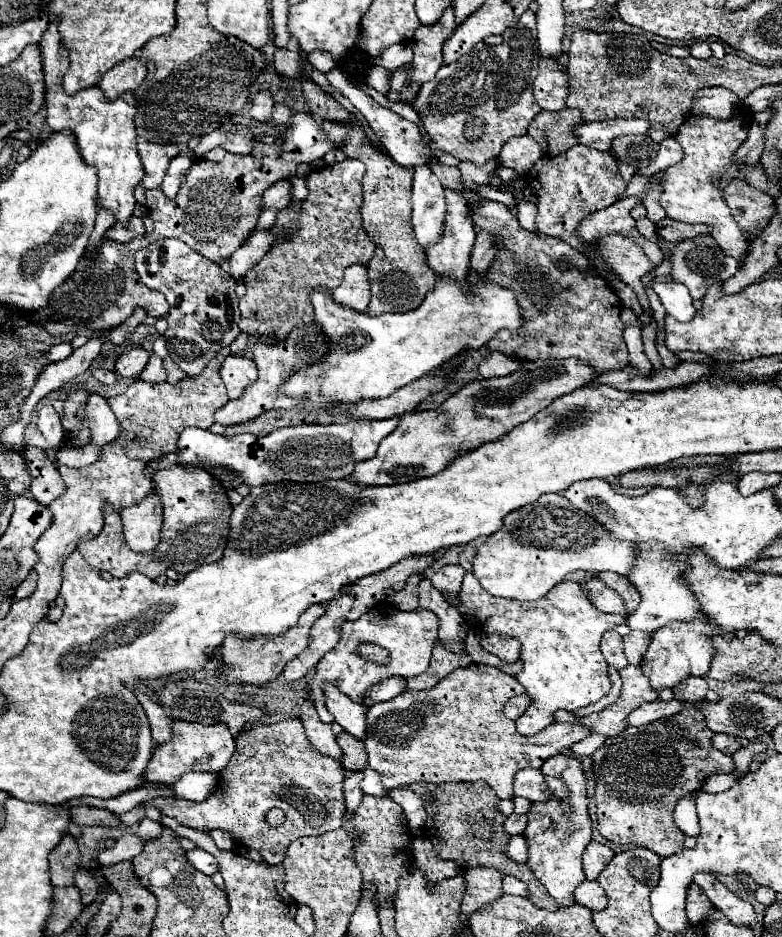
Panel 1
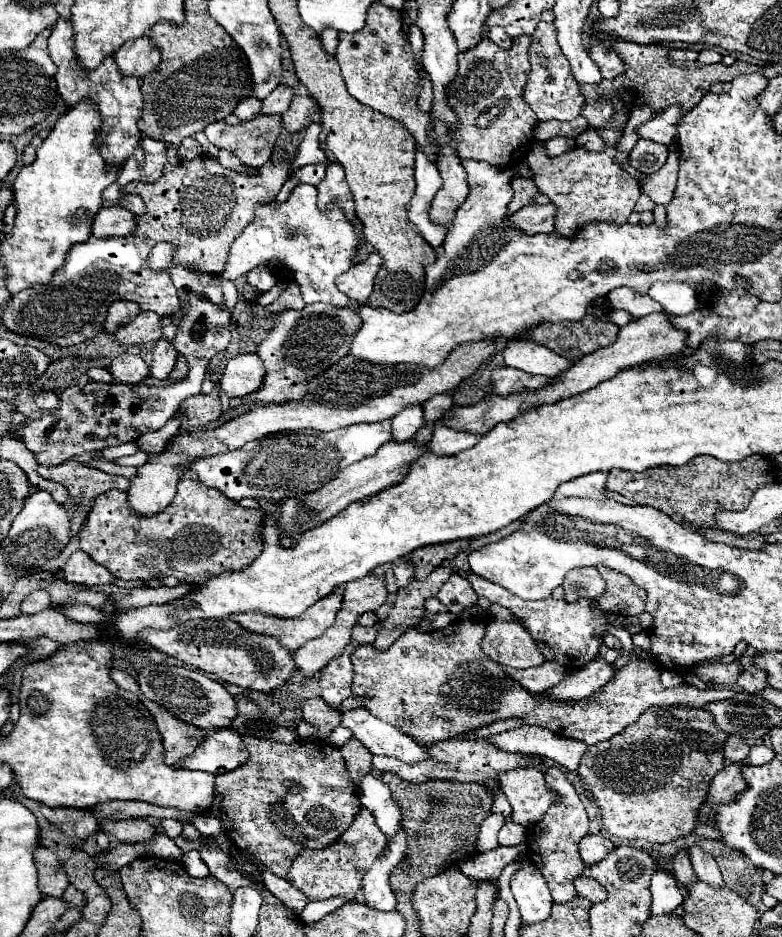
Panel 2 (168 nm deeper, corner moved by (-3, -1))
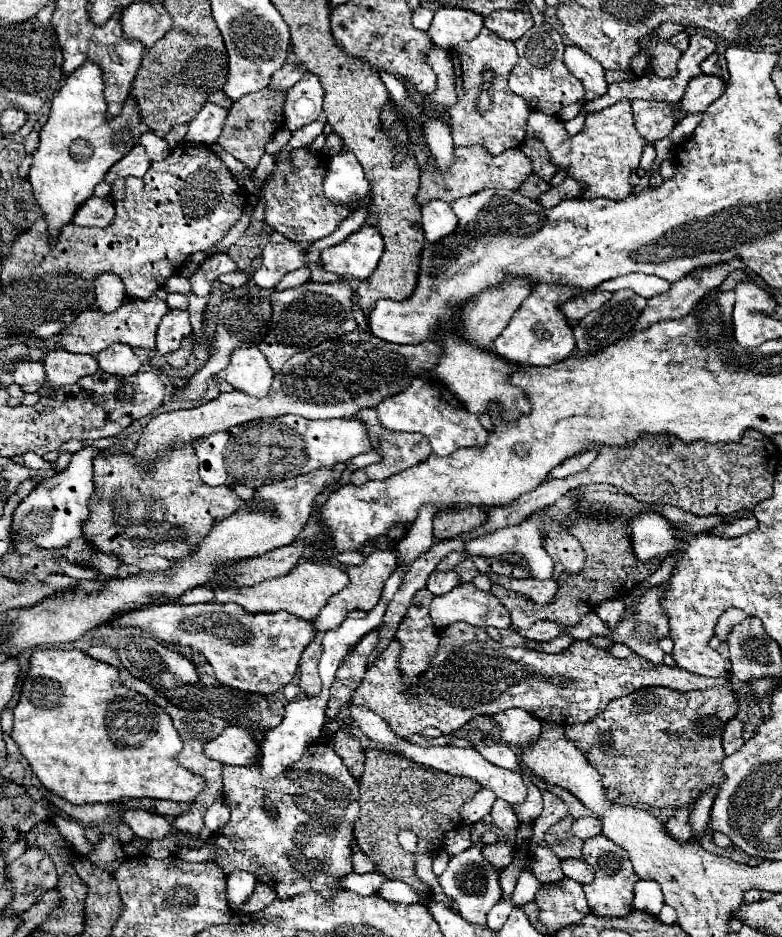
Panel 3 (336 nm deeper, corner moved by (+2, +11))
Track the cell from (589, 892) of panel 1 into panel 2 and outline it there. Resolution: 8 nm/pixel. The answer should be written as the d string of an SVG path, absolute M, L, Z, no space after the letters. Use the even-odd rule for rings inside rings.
M579 876L575 882L575 890L577 890L577 894L579 896L583 896L583 898L587 898L587 900L591 900L591 902L601 902L601 900L605 900L605 896L607 896L607 892L605 892L605 888L597 882L597 880L593 880L591 876Z

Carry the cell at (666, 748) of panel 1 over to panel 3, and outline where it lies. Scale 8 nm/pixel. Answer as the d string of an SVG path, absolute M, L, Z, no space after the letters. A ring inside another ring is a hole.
M652 686L612 700L596 720L566 728L566 736L600 772L604 788L620 790L632 804L676 810L692 804L706 786L724 782L722 730L736 712L738 698L726 688L676 692Z

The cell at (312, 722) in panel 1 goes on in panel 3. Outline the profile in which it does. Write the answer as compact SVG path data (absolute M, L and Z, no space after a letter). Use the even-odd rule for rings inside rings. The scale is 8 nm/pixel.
M316 638L304 650L300 666L298 666L298 678L300 678L298 686L300 686L300 690L308 698L318 696L320 688L322 688L322 682L320 682L320 676L318 676L318 660L320 660L320 656L322 656L322 652L320 652L320 640Z

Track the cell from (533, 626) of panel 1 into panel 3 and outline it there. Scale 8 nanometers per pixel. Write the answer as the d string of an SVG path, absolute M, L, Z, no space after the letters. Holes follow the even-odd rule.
M486 572L486 576L492 580L492 584L500 584L512 592L518 592L520 596L532 600L538 606L550 604L556 596L556 582L554 580L532 580L532 578L508 578L494 572Z

